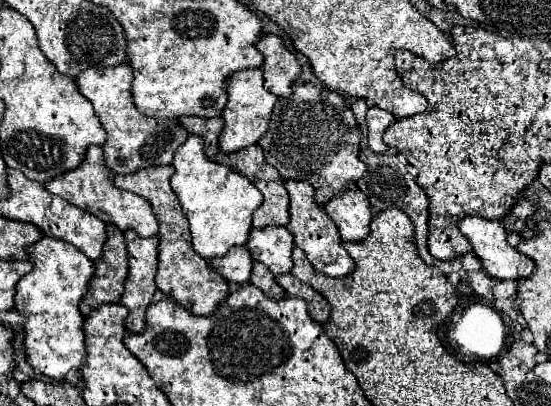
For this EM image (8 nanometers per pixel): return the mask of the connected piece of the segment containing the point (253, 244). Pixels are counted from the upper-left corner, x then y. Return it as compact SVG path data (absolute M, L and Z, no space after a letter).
M284 226L252 230L246 240L246 248L252 254L252 258L266 264L274 276L290 272L292 246L294 246L294 238Z

